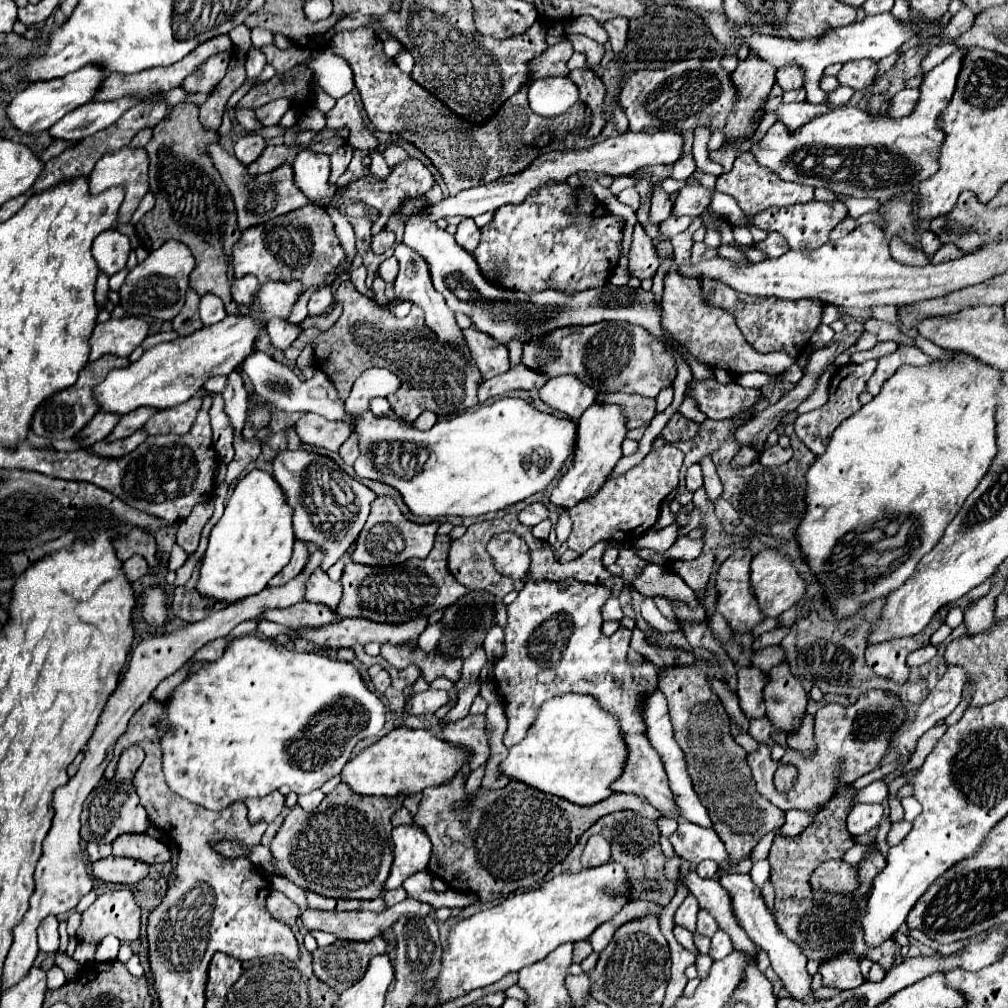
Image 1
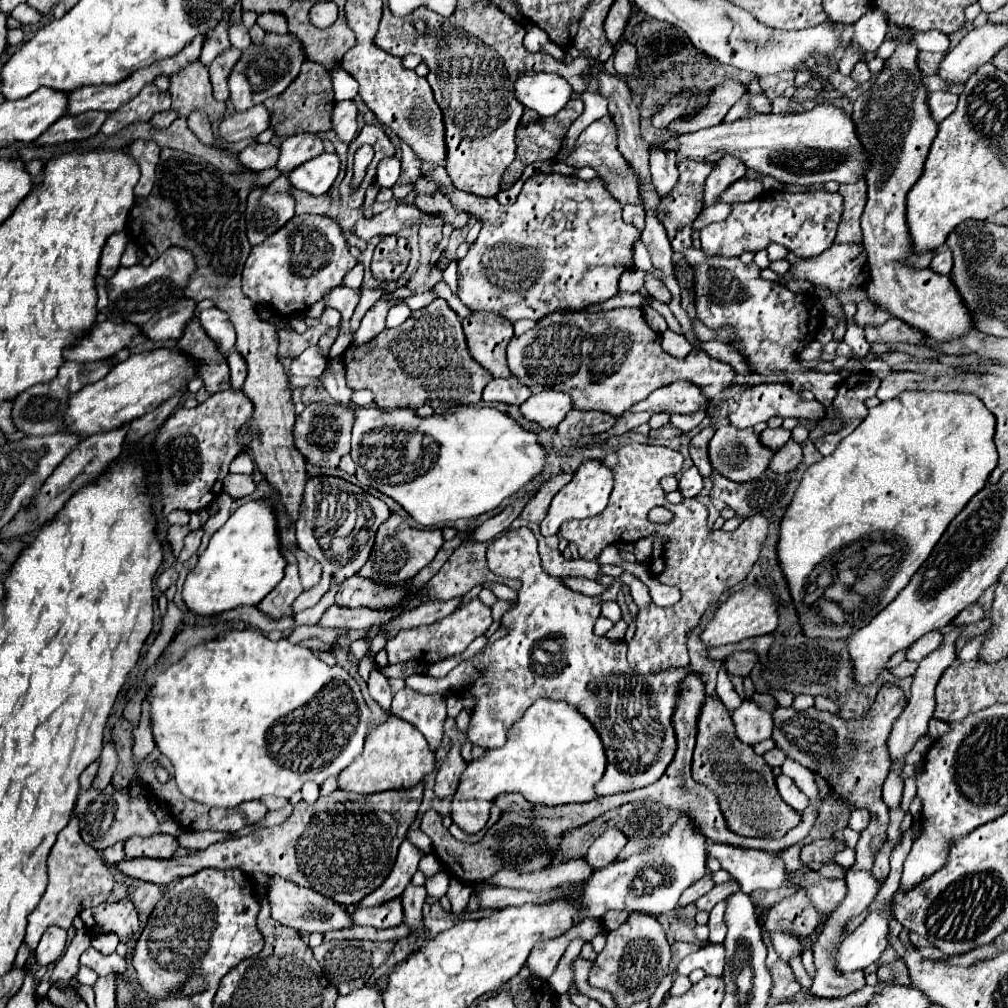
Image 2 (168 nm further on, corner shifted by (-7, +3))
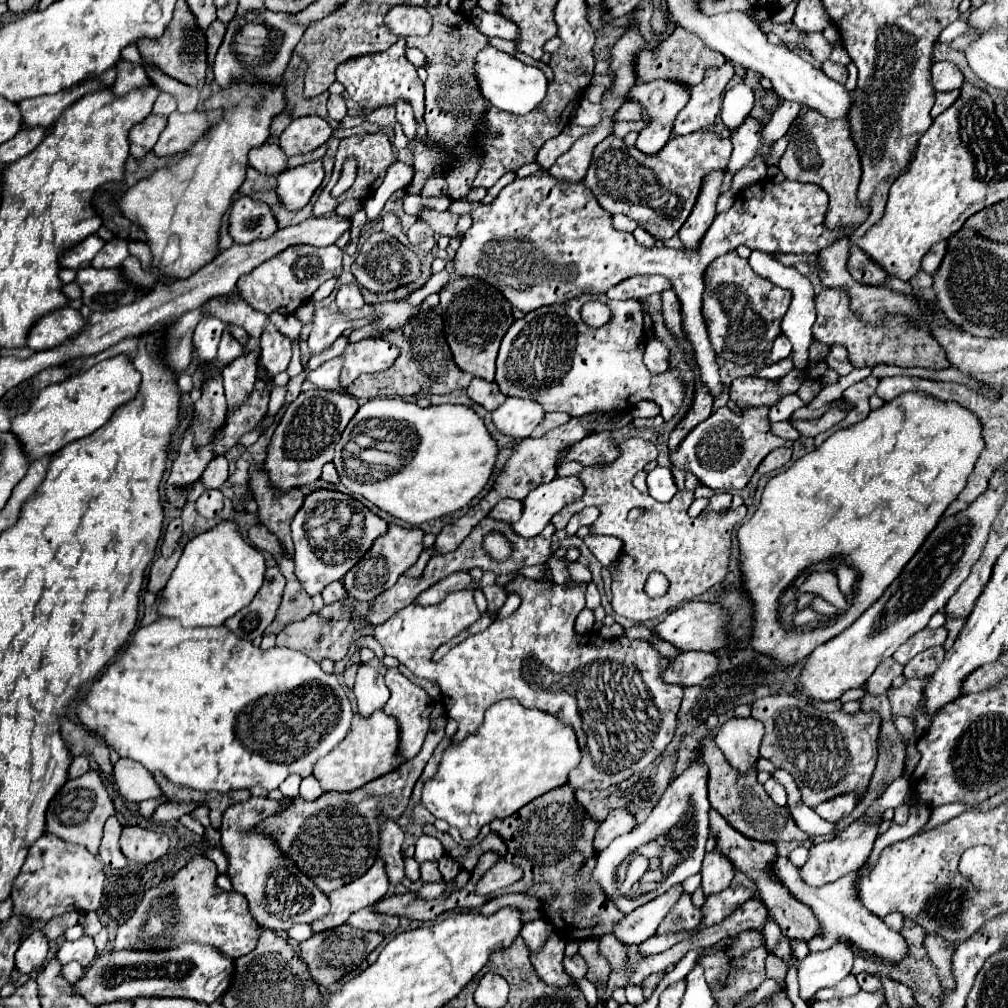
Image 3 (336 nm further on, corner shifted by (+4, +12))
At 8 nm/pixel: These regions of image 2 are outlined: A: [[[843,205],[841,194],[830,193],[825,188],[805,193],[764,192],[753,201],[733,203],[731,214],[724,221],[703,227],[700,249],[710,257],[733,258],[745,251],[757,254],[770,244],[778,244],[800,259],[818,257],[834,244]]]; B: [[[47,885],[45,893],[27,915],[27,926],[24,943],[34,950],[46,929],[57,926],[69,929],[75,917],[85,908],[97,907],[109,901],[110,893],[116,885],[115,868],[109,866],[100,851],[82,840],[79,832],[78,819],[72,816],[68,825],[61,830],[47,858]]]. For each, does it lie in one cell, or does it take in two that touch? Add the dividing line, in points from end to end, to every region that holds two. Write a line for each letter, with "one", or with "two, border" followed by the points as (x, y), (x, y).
A: one
B: one

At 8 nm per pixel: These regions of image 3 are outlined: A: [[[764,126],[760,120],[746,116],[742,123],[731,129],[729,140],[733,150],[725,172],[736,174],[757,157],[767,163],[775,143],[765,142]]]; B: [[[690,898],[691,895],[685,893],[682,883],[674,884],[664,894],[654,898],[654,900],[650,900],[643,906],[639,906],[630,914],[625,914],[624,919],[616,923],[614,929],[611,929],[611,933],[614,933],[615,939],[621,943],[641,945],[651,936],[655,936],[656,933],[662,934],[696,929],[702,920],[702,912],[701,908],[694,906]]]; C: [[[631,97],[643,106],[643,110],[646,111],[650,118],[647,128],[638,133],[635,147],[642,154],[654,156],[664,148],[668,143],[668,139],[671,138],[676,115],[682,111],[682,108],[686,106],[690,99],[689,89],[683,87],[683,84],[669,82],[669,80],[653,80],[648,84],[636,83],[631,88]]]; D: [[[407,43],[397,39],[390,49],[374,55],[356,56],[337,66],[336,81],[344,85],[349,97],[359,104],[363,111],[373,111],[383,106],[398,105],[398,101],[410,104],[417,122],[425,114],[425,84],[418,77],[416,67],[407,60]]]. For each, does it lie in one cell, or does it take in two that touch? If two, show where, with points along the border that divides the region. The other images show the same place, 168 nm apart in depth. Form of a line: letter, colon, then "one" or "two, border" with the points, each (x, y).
A: one
B: two, border (684, 892), (669, 910), (668, 915), (659, 924), (657, 932)
C: one
D: one

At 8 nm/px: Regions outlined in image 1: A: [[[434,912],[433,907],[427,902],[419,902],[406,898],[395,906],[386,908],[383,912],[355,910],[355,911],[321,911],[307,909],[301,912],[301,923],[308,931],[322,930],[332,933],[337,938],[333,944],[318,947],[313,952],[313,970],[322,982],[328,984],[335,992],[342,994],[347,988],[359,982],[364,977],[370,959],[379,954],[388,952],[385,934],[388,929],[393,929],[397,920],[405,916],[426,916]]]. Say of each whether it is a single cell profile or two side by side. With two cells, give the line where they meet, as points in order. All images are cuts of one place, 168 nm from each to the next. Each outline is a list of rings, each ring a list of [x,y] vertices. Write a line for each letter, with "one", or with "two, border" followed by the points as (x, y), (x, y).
A: two, border (383, 936), (380, 934), (367, 940), (337, 939)

